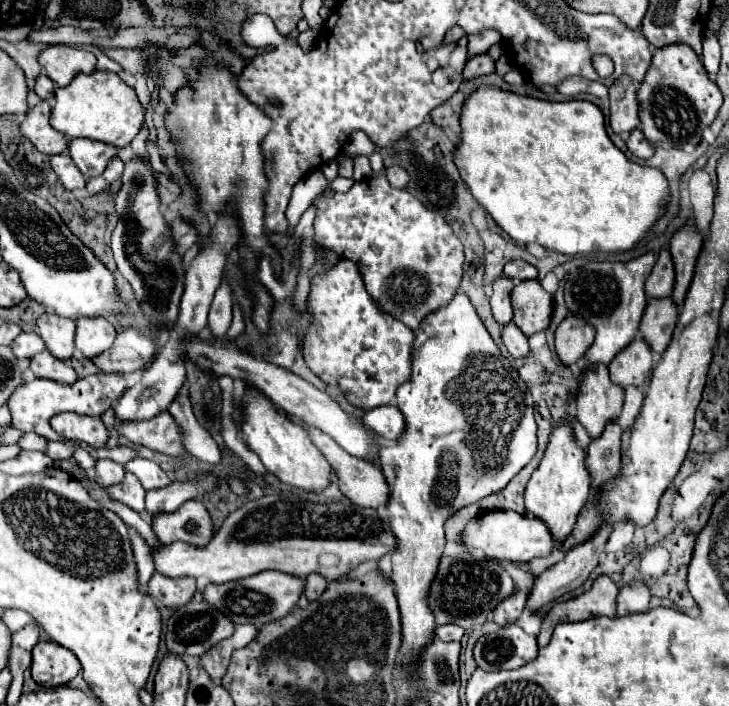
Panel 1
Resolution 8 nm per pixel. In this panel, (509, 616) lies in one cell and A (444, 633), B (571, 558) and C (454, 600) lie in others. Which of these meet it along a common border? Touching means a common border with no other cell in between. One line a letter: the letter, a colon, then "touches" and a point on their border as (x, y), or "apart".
A: apart
B: touches (527, 599)
C: touches (500, 601)

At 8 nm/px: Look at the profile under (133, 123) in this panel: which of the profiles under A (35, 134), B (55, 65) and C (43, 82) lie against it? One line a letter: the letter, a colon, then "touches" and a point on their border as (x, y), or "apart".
A: touches (54, 127)
B: touches (72, 79)
C: touches (54, 95)

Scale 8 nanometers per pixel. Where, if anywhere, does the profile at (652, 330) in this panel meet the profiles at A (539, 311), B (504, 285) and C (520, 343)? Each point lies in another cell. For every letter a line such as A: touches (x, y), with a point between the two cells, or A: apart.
A: apart
B: apart
C: apart

